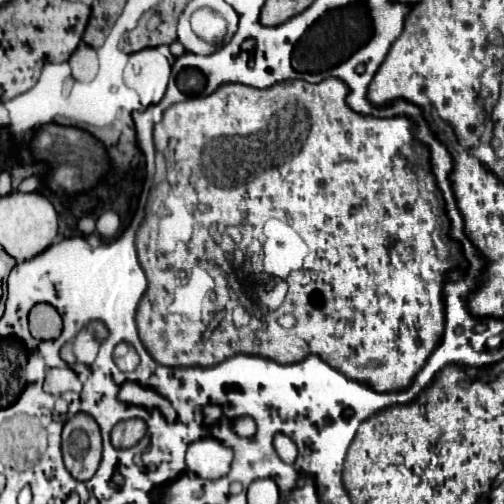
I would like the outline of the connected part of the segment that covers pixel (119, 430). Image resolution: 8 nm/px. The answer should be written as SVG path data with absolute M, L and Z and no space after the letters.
M140 418L122 420L112 428L112 446L114 448L132 448L146 434L146 424Z

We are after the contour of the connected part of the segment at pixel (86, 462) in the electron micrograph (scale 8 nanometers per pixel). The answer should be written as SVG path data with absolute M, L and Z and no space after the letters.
M88 414L70 418L62 432L64 466L76 480L90 480L102 460L102 438L96 420Z

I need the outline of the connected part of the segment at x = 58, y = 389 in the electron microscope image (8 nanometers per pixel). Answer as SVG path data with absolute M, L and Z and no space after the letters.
M68 366L49 368L45 374L43 389L49 394L62 394L66 391L81 392L83 386L76 373Z

